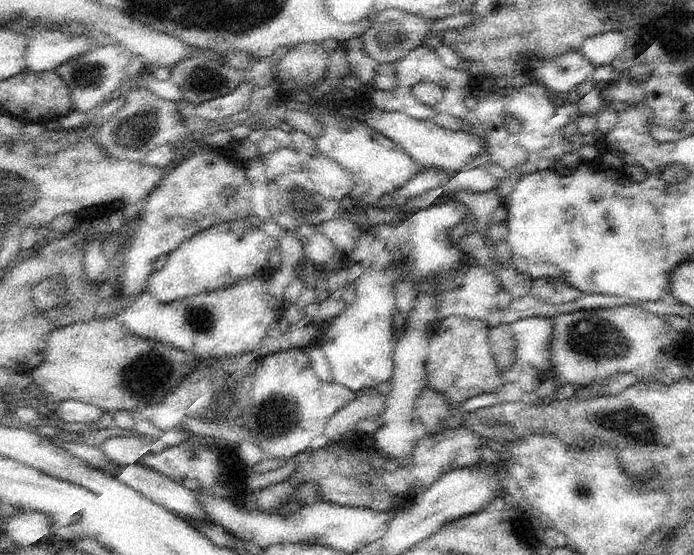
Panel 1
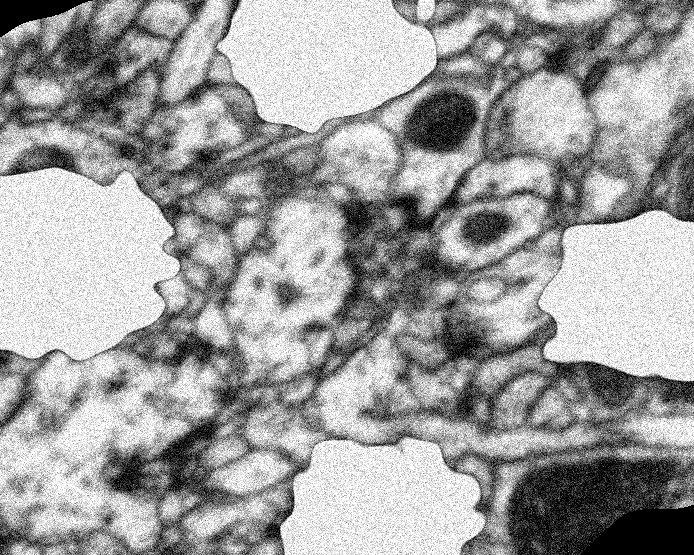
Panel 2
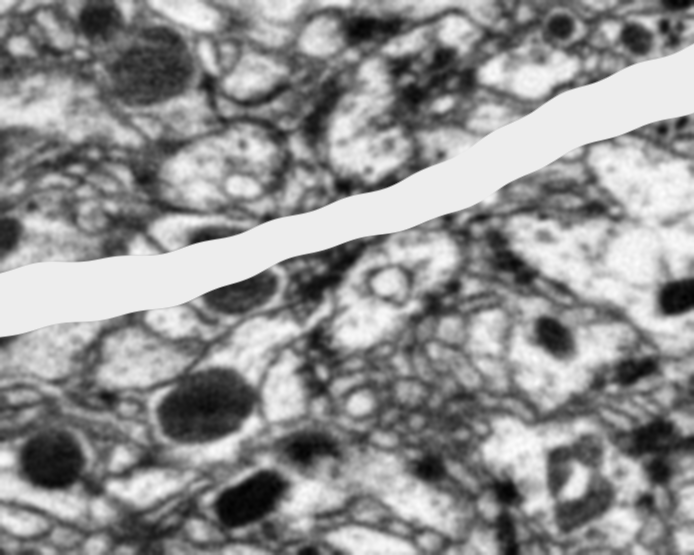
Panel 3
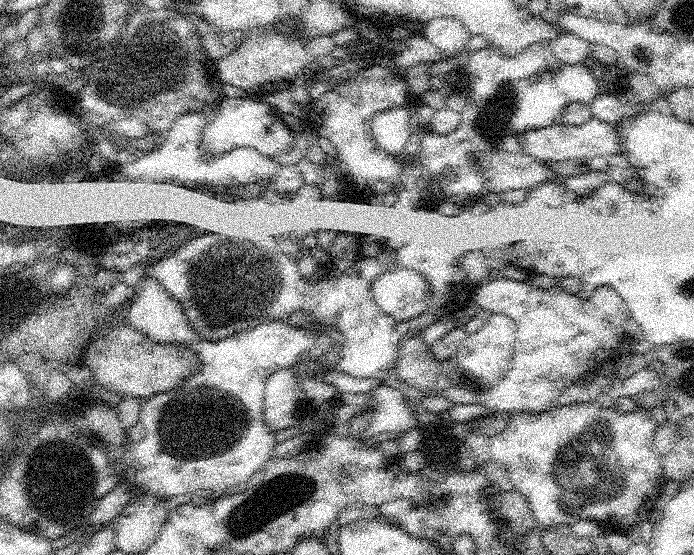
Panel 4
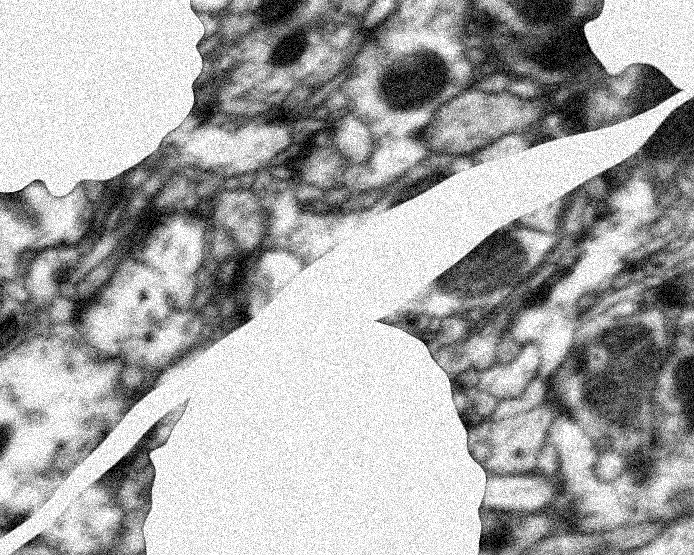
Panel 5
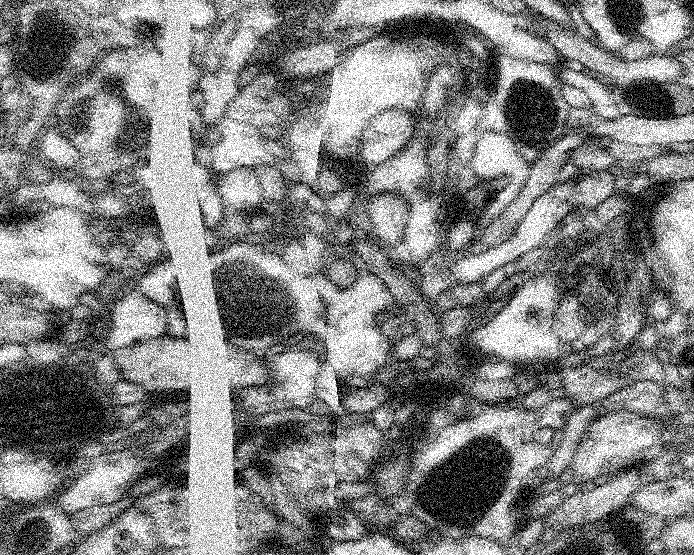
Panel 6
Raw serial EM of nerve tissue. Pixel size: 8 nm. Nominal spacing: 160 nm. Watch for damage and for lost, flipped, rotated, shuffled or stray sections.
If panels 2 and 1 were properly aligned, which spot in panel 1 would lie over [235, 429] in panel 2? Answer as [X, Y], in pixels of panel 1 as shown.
[511, 176]

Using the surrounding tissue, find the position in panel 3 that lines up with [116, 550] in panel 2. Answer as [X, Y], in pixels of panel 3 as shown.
[638, 139]

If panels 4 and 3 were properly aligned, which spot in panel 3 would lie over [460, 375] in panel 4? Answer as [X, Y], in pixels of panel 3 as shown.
[454, 359]

